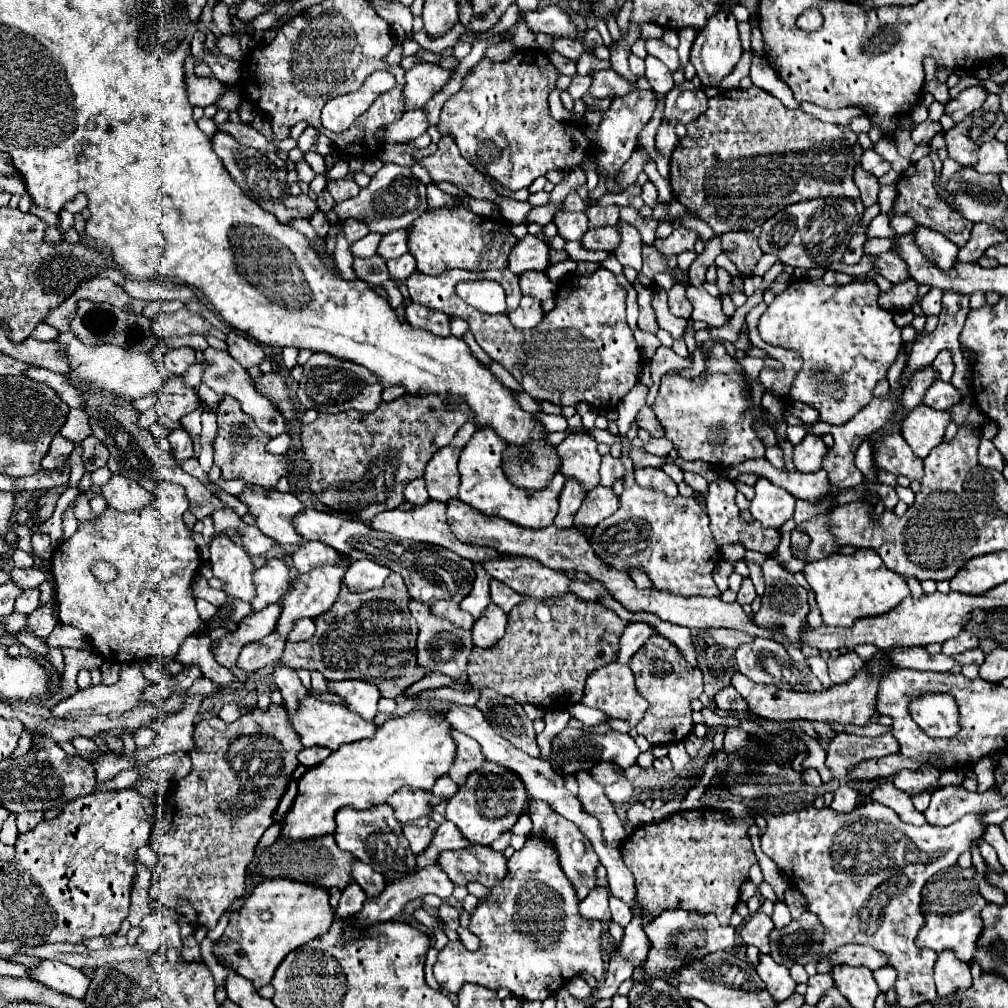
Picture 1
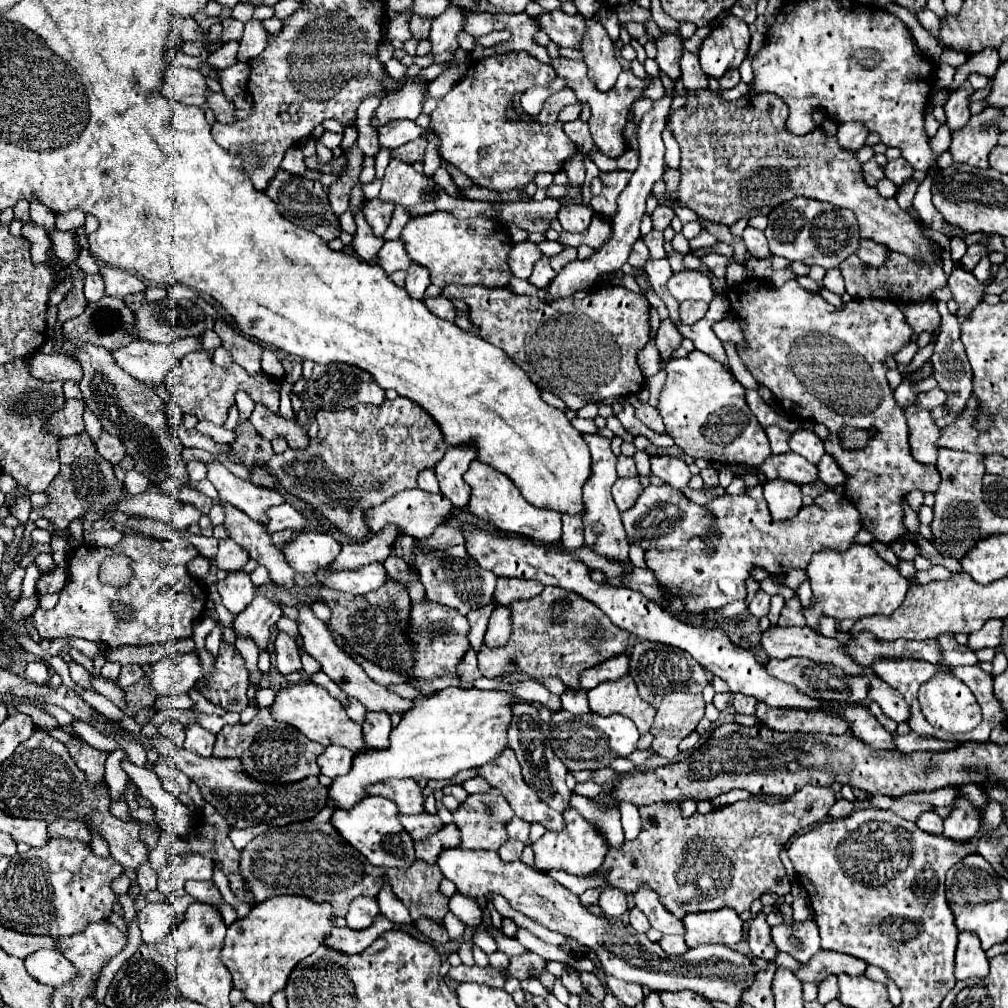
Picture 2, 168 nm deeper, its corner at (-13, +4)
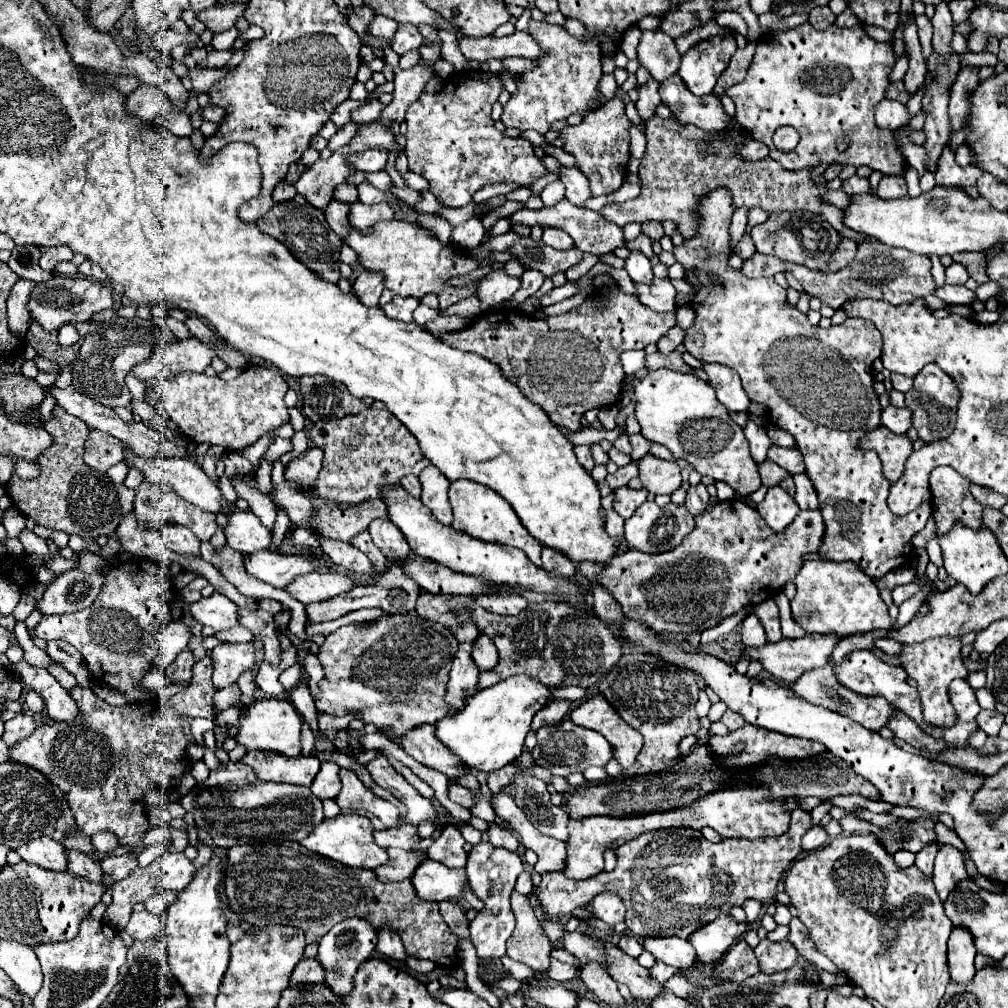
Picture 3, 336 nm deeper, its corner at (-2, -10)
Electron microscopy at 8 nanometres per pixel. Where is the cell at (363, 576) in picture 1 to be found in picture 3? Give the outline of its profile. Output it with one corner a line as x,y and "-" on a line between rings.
329,570
329,572
311,572
307,576
299,576
299,580
293,580
287,586
287,592
303,604
315,604
345,594
351,588
355,588
355,580
351,576

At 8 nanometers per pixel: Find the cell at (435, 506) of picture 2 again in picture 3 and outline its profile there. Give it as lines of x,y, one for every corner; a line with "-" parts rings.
315,500
315,506
319,508
315,514
315,528
319,532
325,532
325,536
341,542
351,542
357,534
365,532
369,524
377,518
389,520
387,504
383,500
371,500
367,504
351,508
339,508
335,504

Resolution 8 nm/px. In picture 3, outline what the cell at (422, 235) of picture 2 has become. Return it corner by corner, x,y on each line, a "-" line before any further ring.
389,220
373,226
373,234
363,236
359,230
351,228
347,244
359,254
359,262
365,270
375,270
385,274
385,288
393,290
399,296
415,296
417,294
437,294
439,310
447,310
455,302
463,298
471,298
477,292
479,280
471,280
465,284
447,284
453,278
463,278
469,272
479,268
479,260
469,256
469,250
457,248
453,244
441,244
435,240
425,228
405,222
405,220

